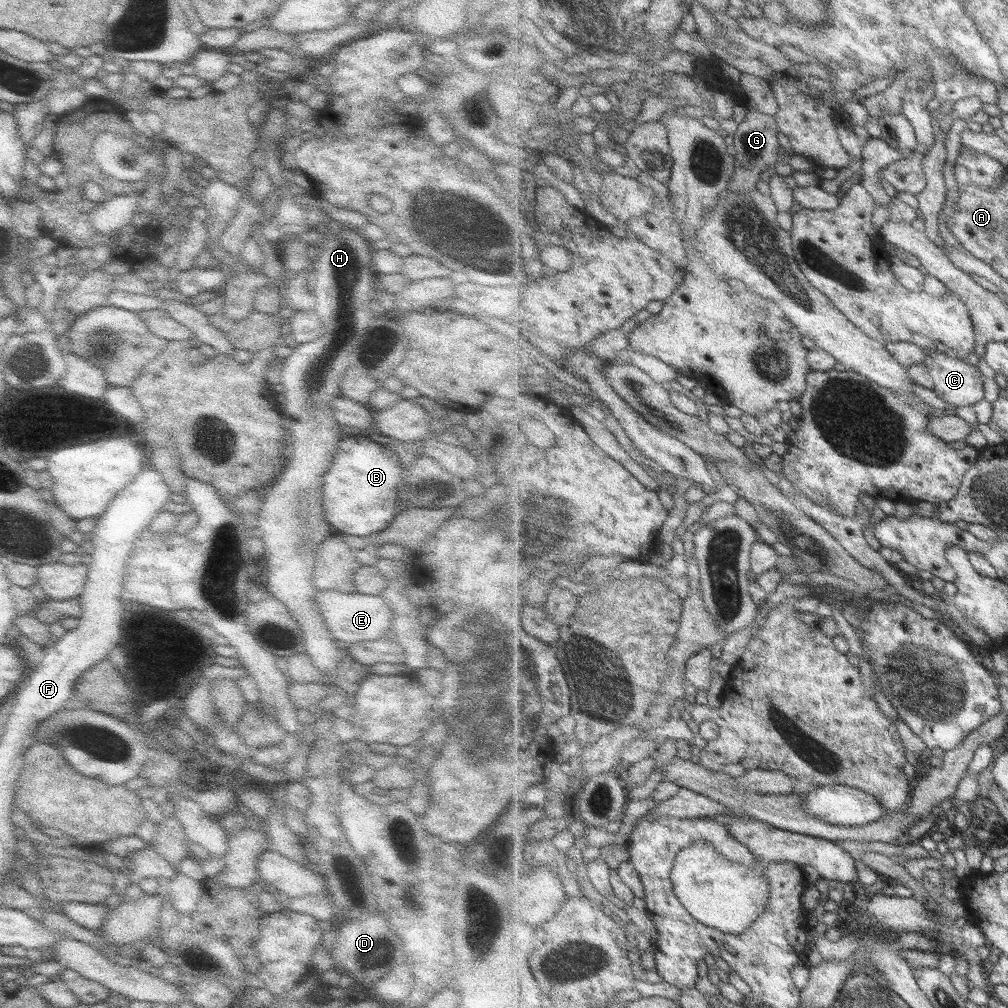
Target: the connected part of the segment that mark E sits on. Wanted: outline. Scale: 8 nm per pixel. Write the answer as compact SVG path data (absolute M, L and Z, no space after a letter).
M324 590L317 591L314 597L327 630L339 645L348 646L357 642L372 641L379 636L387 636L383 632L389 632L387 628L390 628L392 612L380 595L369 596L359 594L357 591L346 593Z

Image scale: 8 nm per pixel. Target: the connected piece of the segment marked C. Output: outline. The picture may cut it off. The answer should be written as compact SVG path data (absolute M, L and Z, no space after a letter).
M926 351L924 366L934 383L934 392L944 402L955 407L970 406L985 399L984 377L979 369L960 358L951 358L939 351Z

